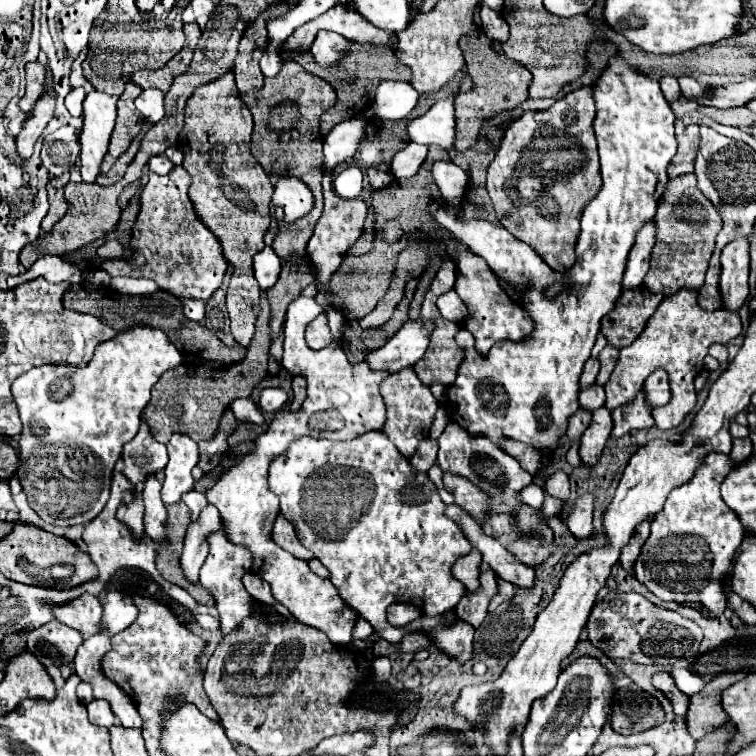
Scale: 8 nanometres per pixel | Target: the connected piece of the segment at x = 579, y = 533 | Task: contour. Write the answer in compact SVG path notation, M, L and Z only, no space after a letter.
M583 496L577 500L575 510L569 514L569 532L575 538L589 538L593 532L591 526L591 518L593 518L593 496Z

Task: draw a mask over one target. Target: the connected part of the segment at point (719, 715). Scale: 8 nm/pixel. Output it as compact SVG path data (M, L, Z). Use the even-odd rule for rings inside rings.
M727 672L721 674L717 678L713 678L711 682L707 682L707 686L691 698L689 702L689 712L687 712L687 726L691 736L695 736L695 740L701 740L711 728L721 726L727 720L727 714L721 708L721 692L735 684L739 678L743 678L743 672Z

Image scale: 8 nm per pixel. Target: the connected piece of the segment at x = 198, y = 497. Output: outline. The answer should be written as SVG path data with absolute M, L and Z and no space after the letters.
M191 490L191 492L183 494L183 498L181 498L181 500L183 500L183 502L187 504L187 508L191 510L191 520L193 520L193 522L199 518L201 510L207 506L205 494L201 494L201 492L195 492L195 490Z

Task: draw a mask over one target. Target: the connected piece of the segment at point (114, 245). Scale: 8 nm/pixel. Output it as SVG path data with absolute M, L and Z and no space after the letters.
M107 240L103 246L99 246L97 248L97 256L101 256L101 258L119 258L119 256L123 256L123 248L121 248L121 244L119 242L115 242L115 240Z

